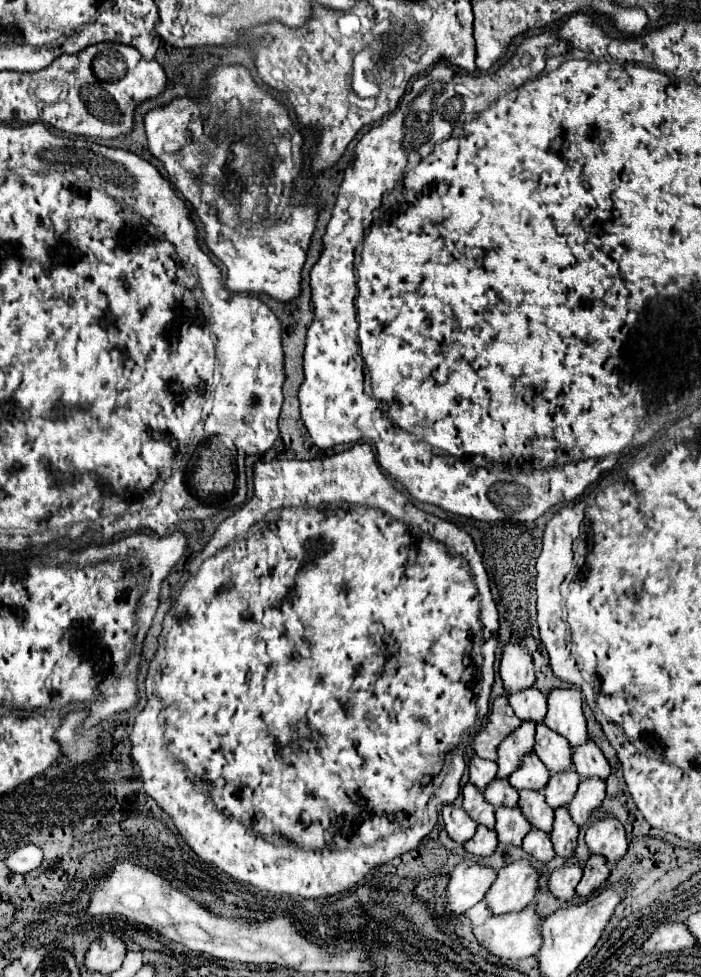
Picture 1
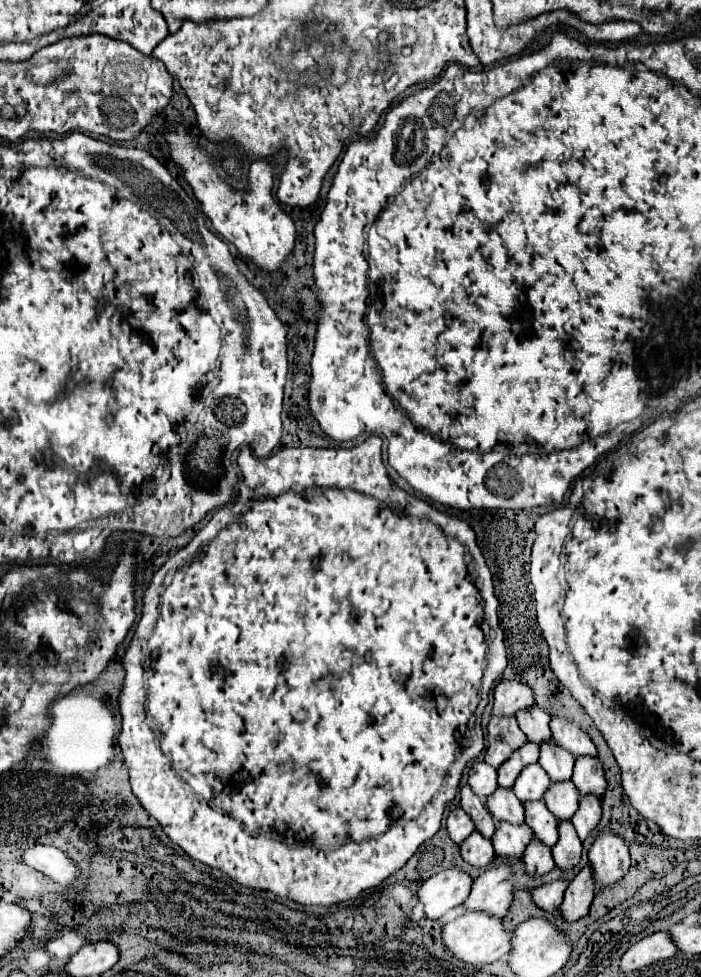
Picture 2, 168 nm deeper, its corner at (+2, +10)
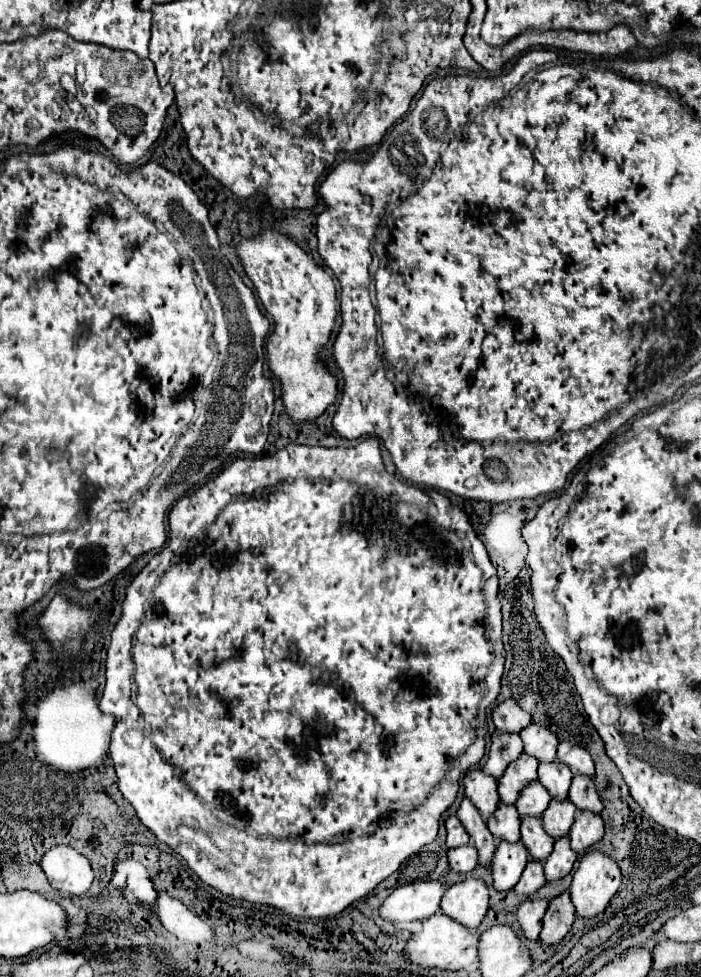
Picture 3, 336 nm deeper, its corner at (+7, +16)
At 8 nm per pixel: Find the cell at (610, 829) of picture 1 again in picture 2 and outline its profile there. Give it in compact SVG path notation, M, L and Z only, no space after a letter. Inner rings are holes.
M610 828L600 830L588 852L588 858L598 886L610 886L618 882L630 866L626 840L620 834L614 834Z

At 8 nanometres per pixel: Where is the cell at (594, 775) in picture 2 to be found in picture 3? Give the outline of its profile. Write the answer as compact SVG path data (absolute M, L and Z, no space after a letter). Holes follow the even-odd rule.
M577 774L573 778L571 790L569 790L569 800L577 806L577 810L587 810L587 812L593 812L593 814L601 814L603 804L597 796L593 780L589 780L587 776Z

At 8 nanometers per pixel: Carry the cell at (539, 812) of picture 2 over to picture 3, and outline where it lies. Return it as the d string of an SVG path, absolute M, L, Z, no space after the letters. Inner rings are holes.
M525 818L521 822L521 842L529 850L529 856L537 862L545 862L553 850L553 838L547 836L539 818Z

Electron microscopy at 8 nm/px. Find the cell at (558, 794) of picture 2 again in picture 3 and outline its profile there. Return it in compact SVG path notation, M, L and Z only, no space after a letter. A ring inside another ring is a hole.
M551 800L549 808L543 814L543 828L545 828L545 832L553 840L559 840L561 836L567 836L569 828L575 822L575 814L577 814L577 808L573 808L571 800L563 800L563 802Z

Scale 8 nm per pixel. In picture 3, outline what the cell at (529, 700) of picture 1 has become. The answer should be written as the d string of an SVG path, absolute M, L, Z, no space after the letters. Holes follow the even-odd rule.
M531 724L521 732L525 742L525 754L537 758L539 762L555 762L557 760L557 744L559 738L553 736L543 724Z

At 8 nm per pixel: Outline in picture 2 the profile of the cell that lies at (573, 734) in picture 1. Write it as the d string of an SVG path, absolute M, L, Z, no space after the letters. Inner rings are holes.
M552 718L550 730L556 744L566 748L574 756L596 756L596 746L594 742L590 742L590 736L572 722L566 722L566 718Z

